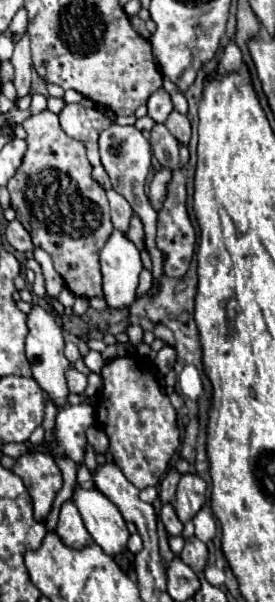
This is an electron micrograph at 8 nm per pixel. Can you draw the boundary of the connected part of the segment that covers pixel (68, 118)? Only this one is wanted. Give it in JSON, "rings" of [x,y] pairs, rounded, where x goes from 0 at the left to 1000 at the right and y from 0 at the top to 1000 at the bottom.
{"rings":[[[240,174],[218,184],[218,208],[240,224],[255,224],[313,244],[320,267],[335,274],[356,274],[356,224],[371,214],[400,211],[385,191],[356,181],[320,181],[305,174]]]}

